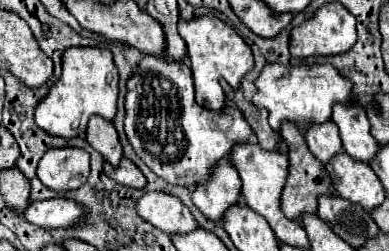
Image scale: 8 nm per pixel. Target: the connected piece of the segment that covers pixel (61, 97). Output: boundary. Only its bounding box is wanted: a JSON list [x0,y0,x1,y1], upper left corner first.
[35,47,119,137]

